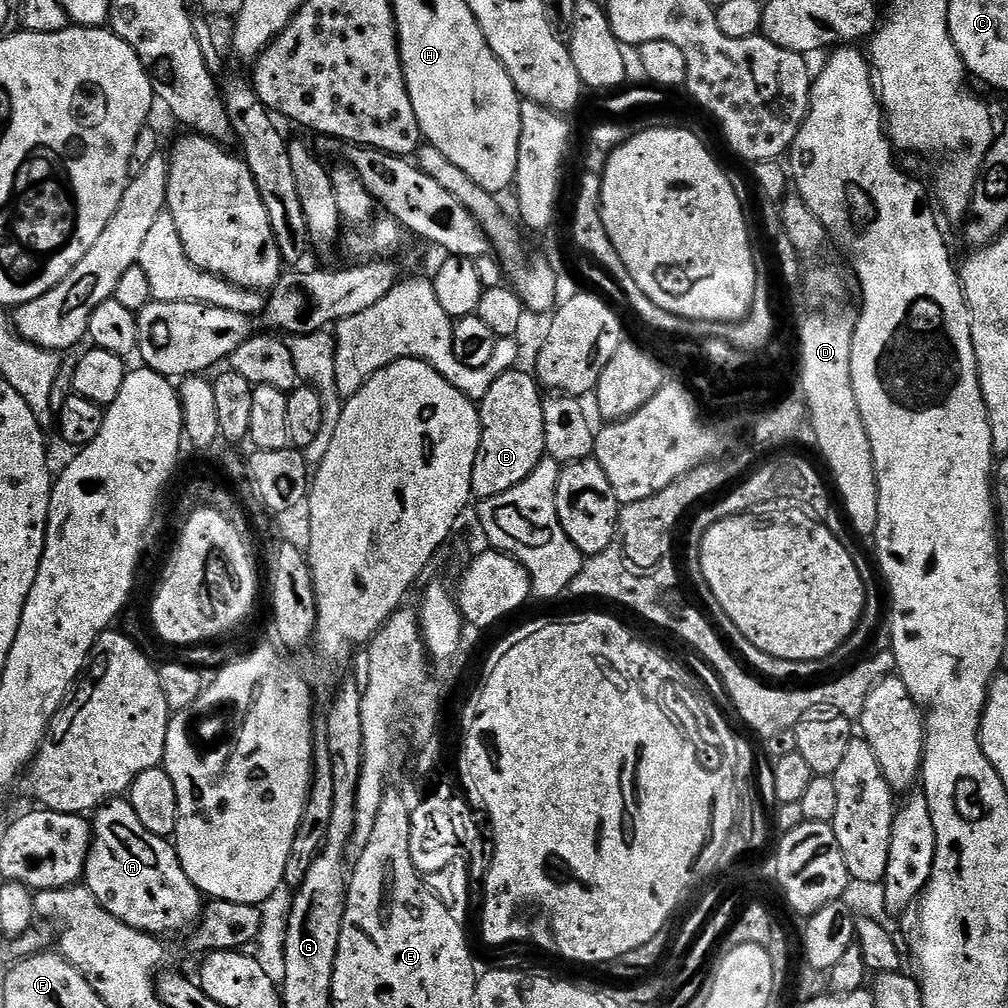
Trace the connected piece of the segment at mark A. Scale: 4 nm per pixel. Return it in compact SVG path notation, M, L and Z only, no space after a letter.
M127 799L109 800L91 817L92 843L84 860L83 883L107 912L123 924L153 934L191 929L202 915L202 894L186 878L175 847L142 826Z

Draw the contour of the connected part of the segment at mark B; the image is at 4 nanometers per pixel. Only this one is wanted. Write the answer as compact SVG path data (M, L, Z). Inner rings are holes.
M520 371L502 374L502 378L490 386L490 394L478 402L480 445L472 471L472 495L477 501L506 494L506 490L530 478L534 466L538 466L538 462L546 455L542 389L531 371Z

